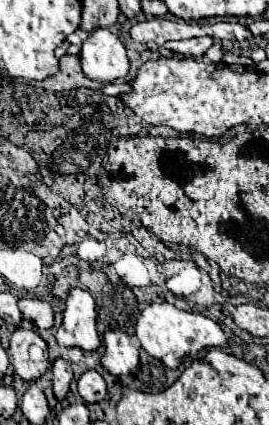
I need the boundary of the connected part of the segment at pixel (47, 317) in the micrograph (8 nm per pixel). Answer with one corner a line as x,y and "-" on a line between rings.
34,297
20,299
18,307
20,307
24,319
32,321
36,325
36,329
50,329
54,325
52,307
44,299
34,299

